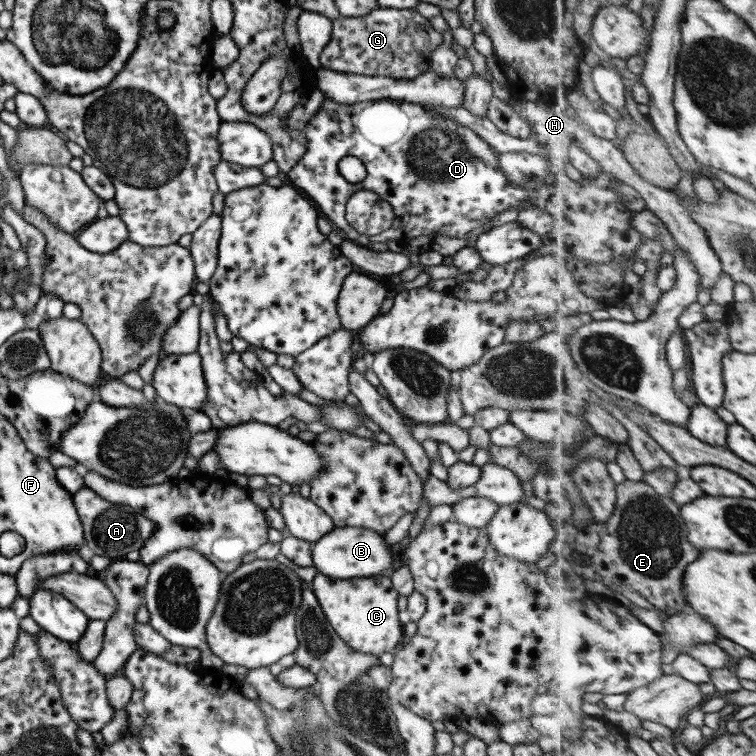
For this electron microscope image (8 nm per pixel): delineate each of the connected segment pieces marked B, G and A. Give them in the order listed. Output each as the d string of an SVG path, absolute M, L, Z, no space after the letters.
M335 527L313 542L310 551L312 567L316 573L331 579L348 580L388 575L397 555L396 551L391 551L393 549L394 547L390 547L384 542L381 534L374 531L354 527Z
M375 7L358 17L339 17L331 23L330 39L319 53L318 62L322 69L343 74L385 76L393 79L414 80L430 69L430 54L441 44L441 33L433 30L430 22L414 9Z
M85 485L72 494L72 501L79 516L87 548L93 555L109 557L111 562L126 560L128 552L139 551L152 532L153 524L139 512L124 504L107 502Z

